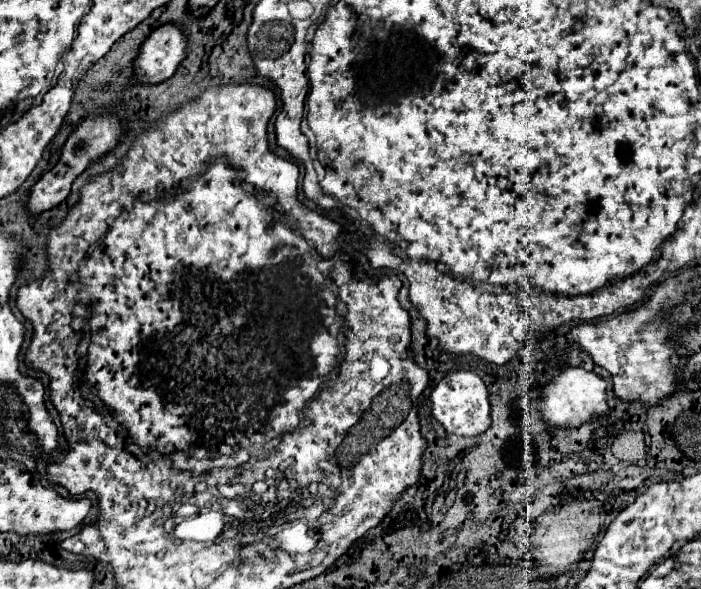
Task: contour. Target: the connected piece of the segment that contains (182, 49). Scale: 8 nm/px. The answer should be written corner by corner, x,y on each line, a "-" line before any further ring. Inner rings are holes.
162,24
140,48
134,62
138,82
158,84
174,76
180,62
186,58
188,36
178,24

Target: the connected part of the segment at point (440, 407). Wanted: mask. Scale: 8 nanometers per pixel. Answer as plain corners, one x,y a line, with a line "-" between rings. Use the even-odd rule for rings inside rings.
468,370
450,372
442,378
442,382
430,394
430,412
446,432
458,436
478,436
490,426
490,402
488,388
482,378

